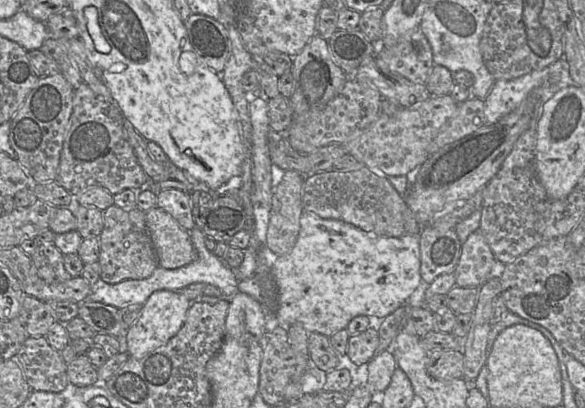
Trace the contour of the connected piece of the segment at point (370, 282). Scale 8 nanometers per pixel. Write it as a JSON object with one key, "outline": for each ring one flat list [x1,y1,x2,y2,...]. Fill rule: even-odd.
{"outline":[[303,211,300,216,300,229,294,247,290,253,278,257,269,269,277,288,277,301,273,317,282,326,300,324,307,332,317,332,327,337,331,337,336,332,346,328,348,323,356,316,368,316,371,318,371,325,374,324,374,319,383,319,405,304,421,282,419,238,420,234,403,237,377,236,345,222,335,219,323,219,313,212]]}

